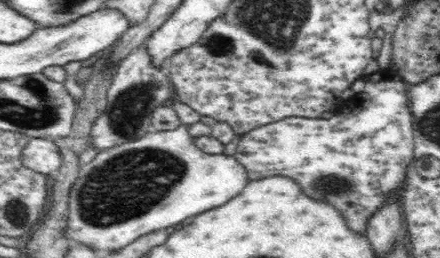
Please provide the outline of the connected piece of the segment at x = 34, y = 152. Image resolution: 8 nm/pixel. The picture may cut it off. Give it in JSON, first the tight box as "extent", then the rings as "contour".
{"extent":[22,138,62,175],"contour":[[[30,138],[23,148],[22,165],[33,171],[54,175],[62,165],[62,156],[57,144],[50,138]]]}

